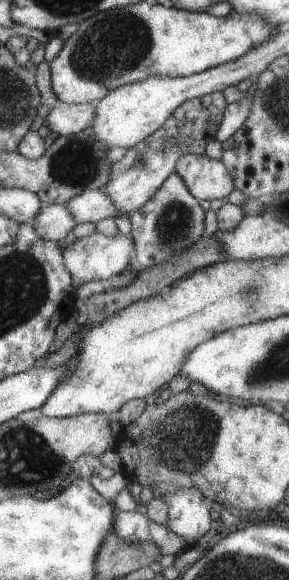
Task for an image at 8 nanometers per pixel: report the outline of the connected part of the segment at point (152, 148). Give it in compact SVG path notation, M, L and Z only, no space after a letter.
M221 91L185 100L158 130L134 146L127 147L124 155L111 164L107 182L100 188L100 192L106 194L106 198L110 198L115 216L128 217L144 202L148 202L164 179L174 171L178 158L183 154L204 155L206 144L215 138L226 105Z

